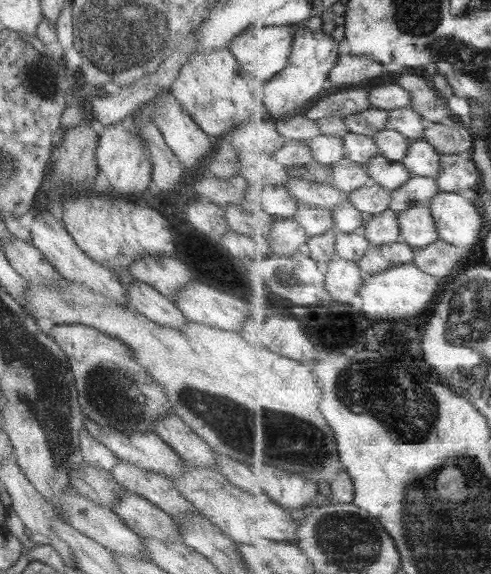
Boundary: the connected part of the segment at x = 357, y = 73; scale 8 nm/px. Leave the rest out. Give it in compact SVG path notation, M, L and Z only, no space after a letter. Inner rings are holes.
M344 53L342 61L333 69L330 80L342 90L352 89L354 85L362 85L366 81L382 77L388 69L390 68L378 63L374 57Z

